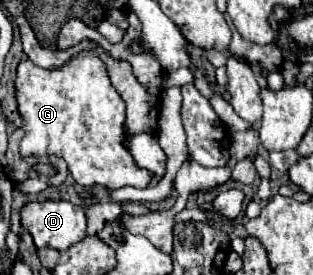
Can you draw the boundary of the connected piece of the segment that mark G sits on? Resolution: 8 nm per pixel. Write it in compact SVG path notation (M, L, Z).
M94 50L78 52L64 66L52 70L24 58L16 74L16 102L26 132L20 144L22 158L56 154L66 160L76 184L84 188L146 188L154 178L146 168L138 168L130 152L126 152L126 106L110 84L106 64Z

